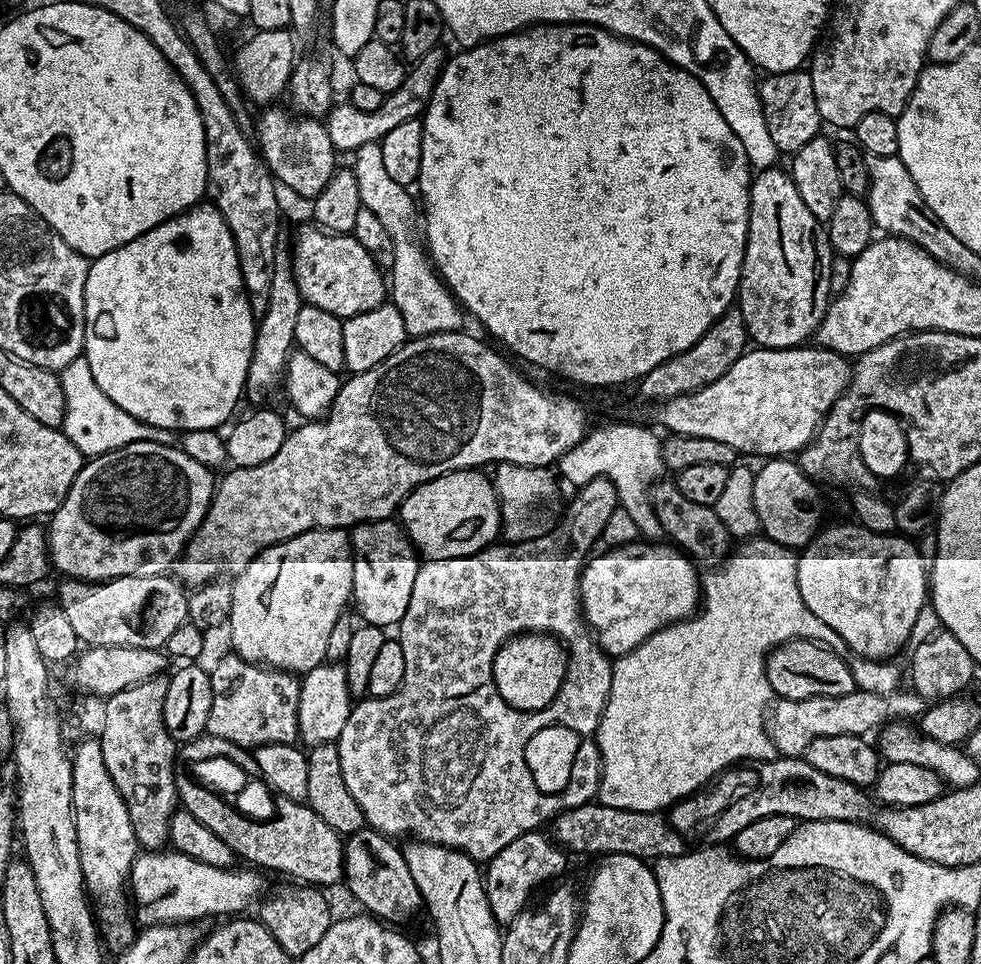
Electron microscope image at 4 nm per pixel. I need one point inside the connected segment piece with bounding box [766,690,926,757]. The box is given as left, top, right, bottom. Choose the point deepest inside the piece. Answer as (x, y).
(792, 724)

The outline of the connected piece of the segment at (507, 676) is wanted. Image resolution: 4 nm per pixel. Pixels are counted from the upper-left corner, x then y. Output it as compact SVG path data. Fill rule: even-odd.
M520 633L509 637L495 654L492 680L511 708L538 712L554 700L568 668L567 649L547 633Z

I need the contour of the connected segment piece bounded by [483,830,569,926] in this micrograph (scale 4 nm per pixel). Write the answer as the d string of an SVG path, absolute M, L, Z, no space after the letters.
M537 830L514 838L510 846L502 846L502 850L498 850L498 854L487 861L486 871L483 873L484 889L490 902L492 916L501 926L514 923L529 907L528 899L531 898L532 891L539 884L546 883L551 876L558 875L568 864L569 857L565 849L549 839L545 833L544 837L542 833L543 831Z

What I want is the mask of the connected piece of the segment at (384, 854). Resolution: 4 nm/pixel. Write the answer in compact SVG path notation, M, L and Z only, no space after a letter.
M362 827L344 840L343 883L348 884L353 898L364 907L361 909L381 921L392 922L395 916L412 916L421 911L418 886L410 874L410 866L406 866L401 845L373 828Z

